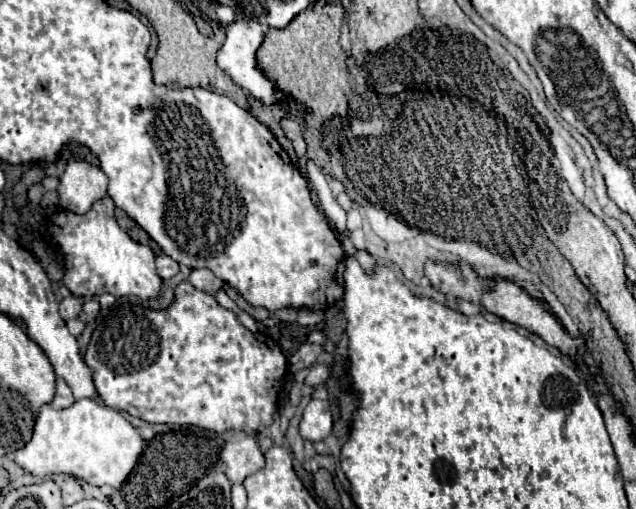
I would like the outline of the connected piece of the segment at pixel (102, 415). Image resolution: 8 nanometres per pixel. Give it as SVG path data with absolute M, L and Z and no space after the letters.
M78 399L68 409L56 411L50 405L40 409L34 435L24 449L16 451L16 463L38 477L64 473L94 487L110 485L118 489L138 465L144 447L146 439L116 409L110 409L96 399Z

